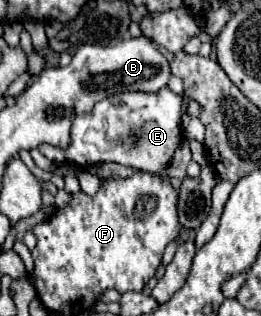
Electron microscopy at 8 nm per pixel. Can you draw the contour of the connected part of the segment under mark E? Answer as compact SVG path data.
M162 88L156 94L146 92L114 94L98 102L92 108L92 112L74 118L68 148L42 144L38 150L48 160L72 162L82 168L88 168L90 164L118 162L146 172L162 172L168 166L174 150L182 142L180 104L182 104L180 96L176 96L170 88Z

